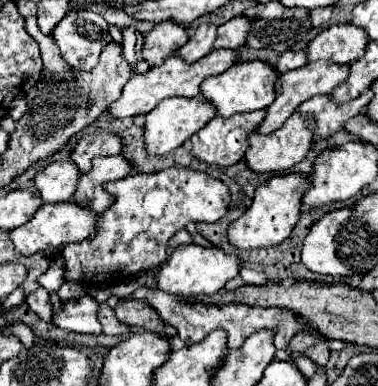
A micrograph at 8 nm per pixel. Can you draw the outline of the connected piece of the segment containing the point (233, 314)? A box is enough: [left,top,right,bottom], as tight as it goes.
[133,288,305,350]

